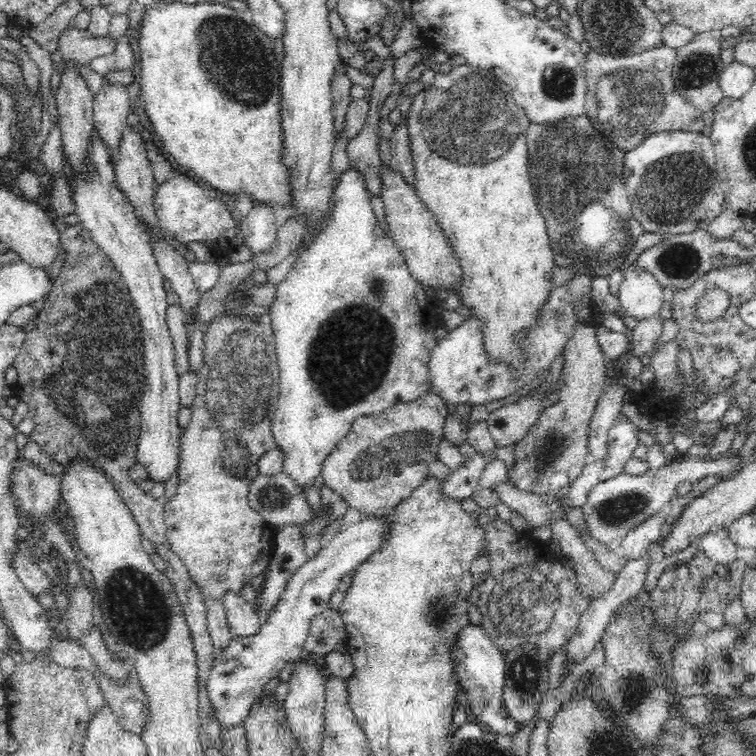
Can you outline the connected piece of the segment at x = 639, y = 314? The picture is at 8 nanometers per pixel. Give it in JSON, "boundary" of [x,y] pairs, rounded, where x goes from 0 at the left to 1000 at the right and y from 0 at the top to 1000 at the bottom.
{"boundary":[[[841,349],[828,352],[816,394],[821,413],[841,423],[860,421],[870,415],[877,401],[877,380],[869,368],[841,354]]]}

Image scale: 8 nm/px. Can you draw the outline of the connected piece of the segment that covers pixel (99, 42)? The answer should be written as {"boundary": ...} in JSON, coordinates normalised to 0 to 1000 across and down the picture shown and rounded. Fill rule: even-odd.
{"boundary":[[[86,37],[77,50],[81,77],[98,79],[106,85],[120,82],[128,74],[143,74],[151,69],[153,53],[143,44],[139,49],[124,49],[116,38]]]}

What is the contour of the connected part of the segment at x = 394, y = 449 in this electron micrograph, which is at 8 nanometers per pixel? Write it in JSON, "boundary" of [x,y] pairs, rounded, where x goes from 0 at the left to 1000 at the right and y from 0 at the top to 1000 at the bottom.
{"boundary":[[[571,517],[542,532],[526,532],[503,548],[471,553],[463,569],[429,608],[425,622],[429,640],[451,653],[462,669],[475,675],[484,687],[516,677],[521,669],[537,661],[545,653],[545,648],[550,648],[563,635],[563,630],[569,628],[566,618],[578,607],[579,590],[587,579],[590,548],[593,538],[589,529]]]}

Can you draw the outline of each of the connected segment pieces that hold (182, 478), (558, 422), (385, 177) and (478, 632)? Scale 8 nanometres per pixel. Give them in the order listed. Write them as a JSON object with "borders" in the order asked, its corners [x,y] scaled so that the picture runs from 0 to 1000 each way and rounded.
{"borders":[[[[286,418],[275,426],[275,437],[272,437],[269,463],[269,484],[262,489],[263,497],[259,508],[259,526],[257,534],[253,537],[254,556],[249,561],[249,566],[243,567],[241,575],[241,598],[238,603],[238,620],[235,624],[235,648],[228,659],[217,663],[216,683],[218,692],[218,714],[224,721],[226,730],[239,741],[241,747],[247,753],[247,759],[253,767],[258,770],[262,780],[269,788],[269,794],[274,808],[274,828],[276,832],[276,841],[280,844],[283,854],[287,861],[299,858],[304,849],[310,847],[310,840],[306,839],[306,829],[303,820],[299,819],[298,810],[298,791],[299,786],[312,784],[316,786],[321,775],[336,770],[339,762],[351,758],[352,751],[357,746],[357,738],[361,733],[362,720],[362,701],[364,696],[352,690],[352,687],[340,676],[336,675],[328,664],[328,648],[331,638],[340,632],[341,627],[341,610],[347,606],[351,598],[362,593],[362,575],[360,575],[360,550],[364,538],[366,537],[366,528],[369,524],[370,512],[366,511],[369,503],[369,487],[366,483],[366,468],[362,468],[362,443],[358,435],[354,434],[349,422],[333,423],[332,421],[320,421],[319,418]]],[[[765,427],[761,431],[745,466],[746,481],[738,501],[741,532],[717,542],[712,558],[696,571],[693,582],[681,589],[679,615],[672,620],[672,634],[683,646],[717,656],[725,665],[734,667],[750,652],[771,623],[775,604],[780,603],[776,597],[780,554],[796,526],[807,484],[799,481],[799,467],[791,456],[788,439],[786,427]]],[[[508,220],[500,226],[505,234],[501,261],[508,266],[509,291],[515,296],[516,313],[536,343],[540,358],[558,377],[571,380],[577,386],[582,381],[590,381],[594,386],[595,380],[610,372],[611,353],[607,352],[602,332],[585,300],[574,288],[574,282],[563,275],[549,249],[538,241],[534,231],[528,230],[526,225]]],[[[616,825],[606,840],[606,849],[594,857],[595,870],[601,877],[601,888],[606,905],[614,910],[619,926],[622,926],[623,942],[630,947],[632,958],[643,958],[648,970],[683,971],[685,958],[677,952],[667,939],[667,925],[664,911],[669,901],[668,868],[653,854],[646,839],[636,828]]]]}

